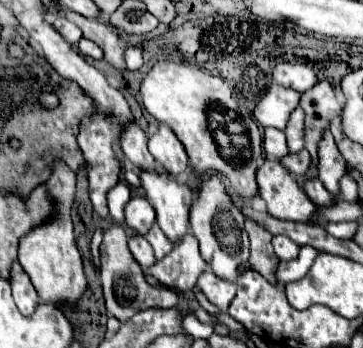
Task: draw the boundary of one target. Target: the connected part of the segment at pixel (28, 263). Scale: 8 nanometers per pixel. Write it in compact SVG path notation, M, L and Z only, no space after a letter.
M54 167L52 175L46 181L46 189L54 199L58 199L58 215L50 219L50 223L44 223L42 227L34 227L34 231L28 231L20 239L18 247L18 259L24 267L24 271L30 275L32 285L36 287L40 299L56 303L56 301L76 301L86 291L86 277L82 269L82 259L78 253L78 247L74 243L72 235L72 219L70 219L70 205L76 191L76 173L70 171L70 167Z

